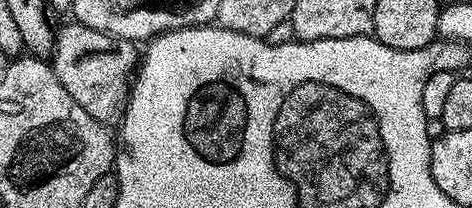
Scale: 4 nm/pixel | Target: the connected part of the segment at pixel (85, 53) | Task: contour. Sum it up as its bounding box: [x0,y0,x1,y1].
[49,22,141,125]

